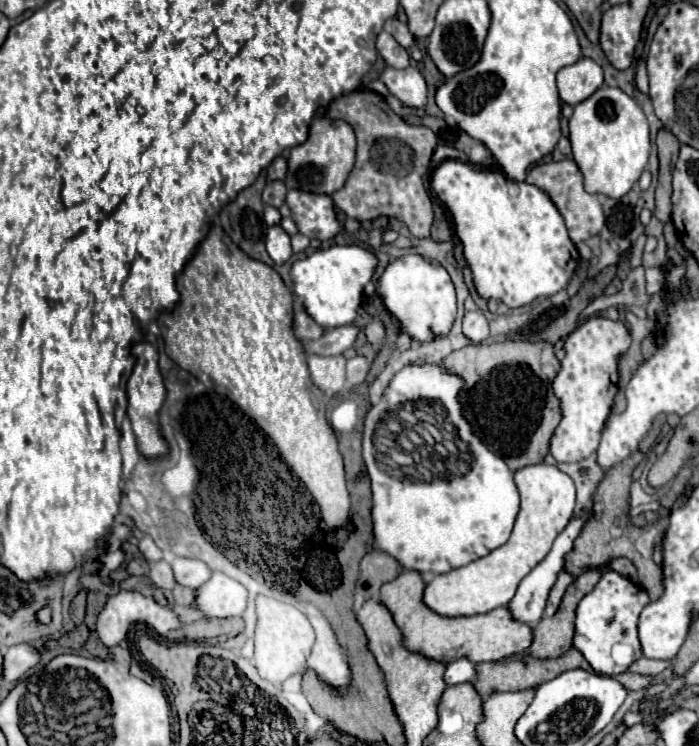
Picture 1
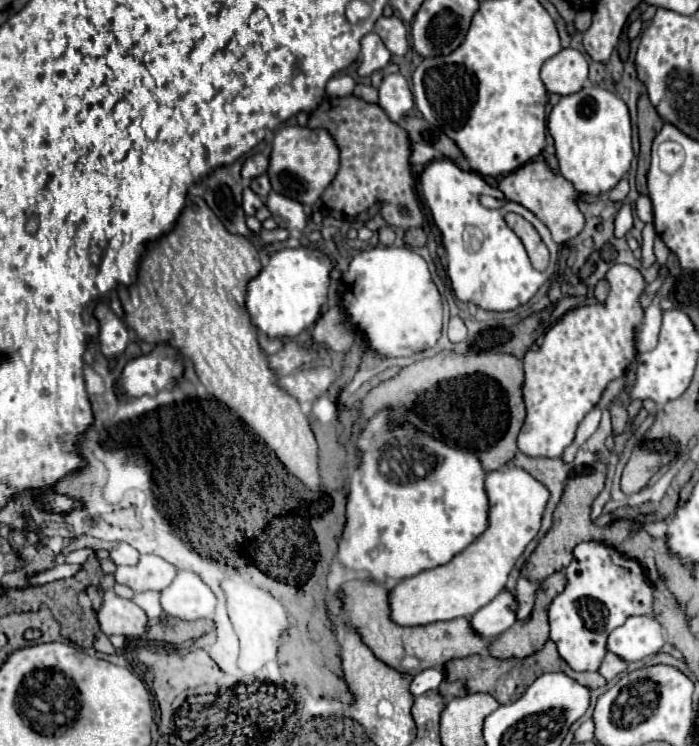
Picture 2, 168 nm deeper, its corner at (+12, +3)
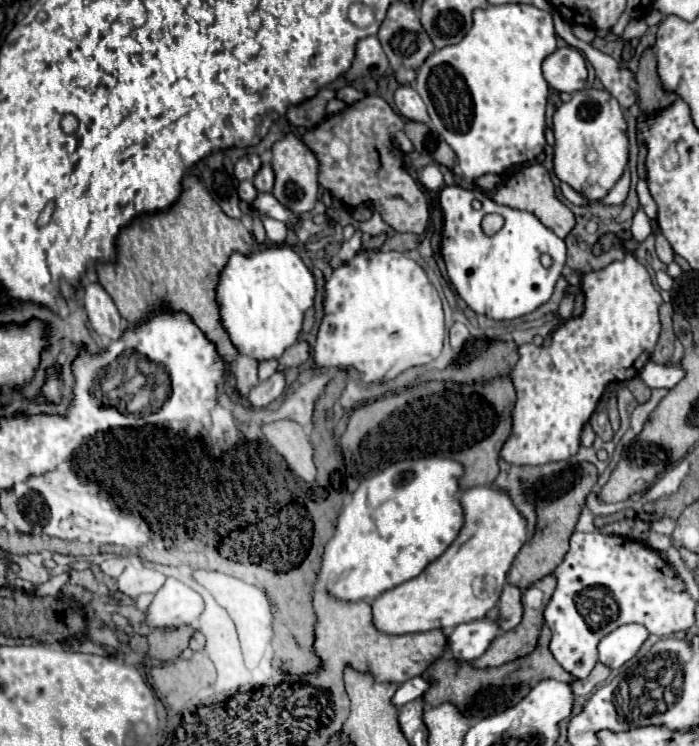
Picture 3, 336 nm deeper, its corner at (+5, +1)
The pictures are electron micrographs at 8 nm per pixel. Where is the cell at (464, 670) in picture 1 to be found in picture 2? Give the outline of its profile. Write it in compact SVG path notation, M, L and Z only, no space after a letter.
M428 668L428 670L422 670L414 676L412 684L410 684L410 690L414 696L420 696L428 690L436 690L444 680L444 670L440 668Z

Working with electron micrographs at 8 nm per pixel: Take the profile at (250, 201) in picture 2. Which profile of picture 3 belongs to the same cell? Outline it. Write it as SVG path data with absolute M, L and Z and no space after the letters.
M241 180L241 182L239 182L239 186L237 186L237 194L239 194L239 198L245 200L245 202L251 202L251 200L257 196L255 186L253 186L249 180Z

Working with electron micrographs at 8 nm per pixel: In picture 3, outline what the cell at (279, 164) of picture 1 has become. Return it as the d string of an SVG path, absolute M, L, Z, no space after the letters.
M247 154L235 162L237 180L253 180L255 172L261 168L261 160L257 154Z

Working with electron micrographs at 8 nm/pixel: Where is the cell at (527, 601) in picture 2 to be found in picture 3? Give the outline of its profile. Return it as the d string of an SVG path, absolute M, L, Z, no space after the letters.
M505 584L503 590L501 590L501 598L497 602L497 626L501 632L507 632L511 628L515 628L523 616L523 604L521 604L521 590L511 586L511 584Z

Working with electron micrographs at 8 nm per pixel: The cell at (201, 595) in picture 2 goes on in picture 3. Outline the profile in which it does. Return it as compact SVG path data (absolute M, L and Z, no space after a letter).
M167 578L145 610L145 624L149 628L191 626L197 622L201 612L203 598L183 582Z

